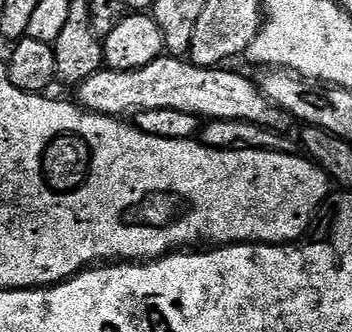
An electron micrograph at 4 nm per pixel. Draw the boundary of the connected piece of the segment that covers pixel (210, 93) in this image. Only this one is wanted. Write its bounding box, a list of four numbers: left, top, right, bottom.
[74,55,290,132]

